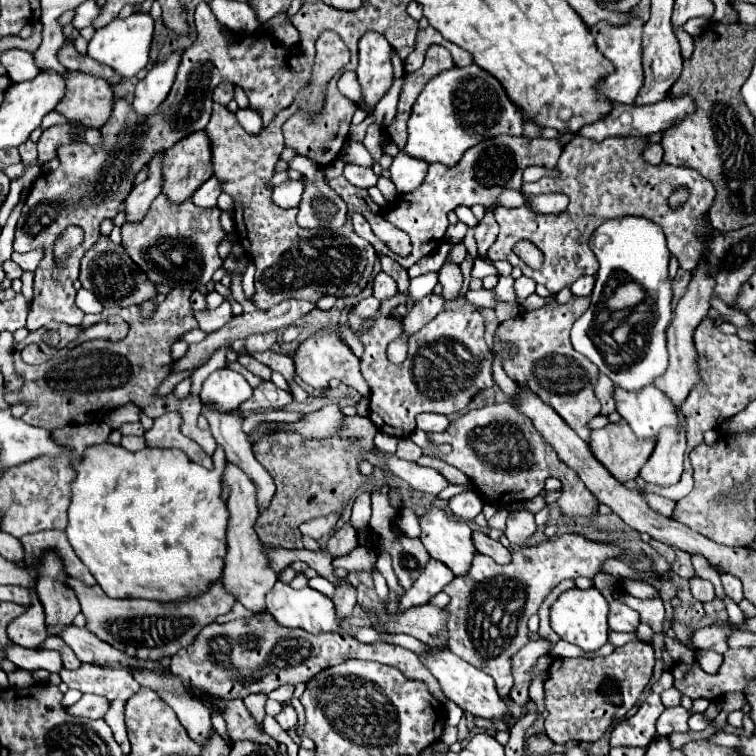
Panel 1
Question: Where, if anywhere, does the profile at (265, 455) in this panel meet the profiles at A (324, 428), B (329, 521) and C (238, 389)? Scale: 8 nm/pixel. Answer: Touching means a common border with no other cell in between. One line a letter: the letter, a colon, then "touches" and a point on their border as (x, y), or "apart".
A: touches (312, 437)
B: touches (316, 517)
C: apart

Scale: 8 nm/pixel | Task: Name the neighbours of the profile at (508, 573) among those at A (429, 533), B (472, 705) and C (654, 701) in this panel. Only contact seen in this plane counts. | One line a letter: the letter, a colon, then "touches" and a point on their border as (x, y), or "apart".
A: touches (469, 568)
B: touches (477, 669)
C: apart

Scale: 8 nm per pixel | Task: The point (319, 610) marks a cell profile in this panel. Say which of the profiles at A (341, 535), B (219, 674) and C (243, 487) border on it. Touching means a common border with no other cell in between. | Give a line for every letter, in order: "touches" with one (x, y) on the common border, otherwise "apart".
A: apart
B: touches (300, 627)
C: touches (267, 594)

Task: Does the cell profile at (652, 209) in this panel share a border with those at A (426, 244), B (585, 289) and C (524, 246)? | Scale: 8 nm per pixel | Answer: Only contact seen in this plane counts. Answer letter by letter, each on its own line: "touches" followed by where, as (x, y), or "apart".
A: touches (559, 156)
B: touches (580, 277)
C: touches (522, 259)

